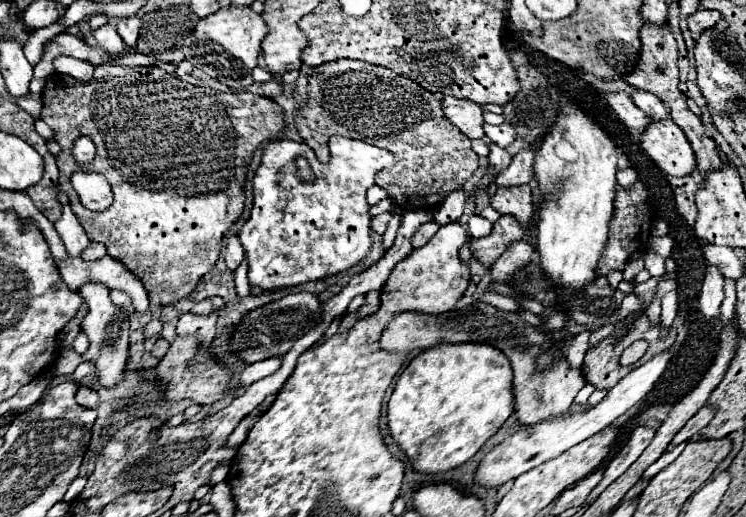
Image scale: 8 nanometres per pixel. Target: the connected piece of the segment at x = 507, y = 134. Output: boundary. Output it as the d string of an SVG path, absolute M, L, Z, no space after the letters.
M507 122L501 124L501 126L489 126L489 124L485 124L485 134L487 134L487 138L489 138L493 144L497 144L497 146L501 146L501 148L511 146L511 144L515 142L515 138L517 138L515 128L511 128Z

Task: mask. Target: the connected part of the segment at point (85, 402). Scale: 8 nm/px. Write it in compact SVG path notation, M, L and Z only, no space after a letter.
M81 386L79 390L77 390L77 402L81 404L81 406L85 406L85 408L97 408L99 406L99 396L97 396L97 392L95 390L91 390L91 388L87 388L87 386Z

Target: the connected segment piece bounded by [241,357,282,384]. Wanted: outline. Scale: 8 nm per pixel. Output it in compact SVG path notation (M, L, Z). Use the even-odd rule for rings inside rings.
M279 357L268 358L261 360L261 362L255 362L255 364L249 364L249 368L245 368L245 372L241 374L243 376L243 382L247 384L253 384L255 380L267 377L274 374L282 365L282 360Z

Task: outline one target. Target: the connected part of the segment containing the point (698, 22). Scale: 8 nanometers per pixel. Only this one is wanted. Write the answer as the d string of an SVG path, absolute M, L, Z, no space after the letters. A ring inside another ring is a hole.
M701 10L701 12L695 12L689 16L687 24L689 24L689 32L693 36L699 36L701 32L713 28L717 22L721 20L721 14L717 10Z

